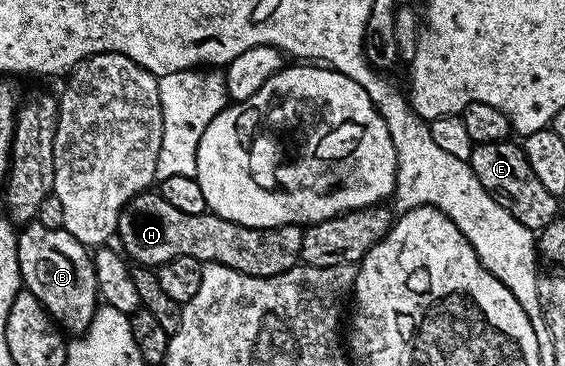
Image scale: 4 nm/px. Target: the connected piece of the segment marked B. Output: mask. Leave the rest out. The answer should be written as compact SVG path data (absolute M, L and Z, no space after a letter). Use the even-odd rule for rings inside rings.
M38 221L23 223L16 236L18 268L23 289L29 290L48 309L52 321L68 336L85 334L96 315L98 287L93 255L70 232L46 228Z

